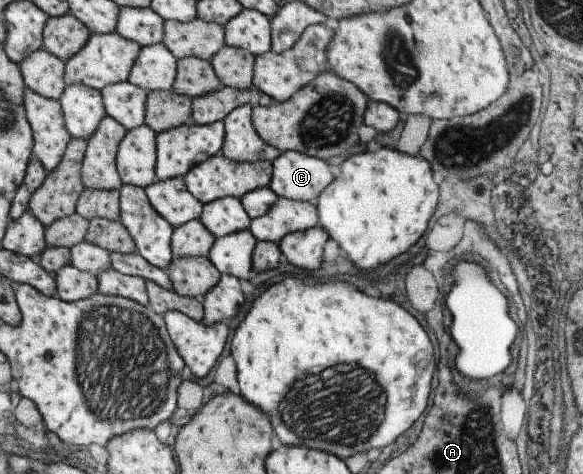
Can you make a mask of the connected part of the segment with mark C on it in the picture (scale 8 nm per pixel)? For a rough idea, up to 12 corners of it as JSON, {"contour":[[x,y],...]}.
{"contour":[[286,150],[268,187],[309,202],[332,183],[326,160]]}

